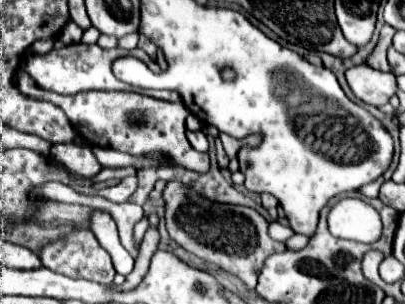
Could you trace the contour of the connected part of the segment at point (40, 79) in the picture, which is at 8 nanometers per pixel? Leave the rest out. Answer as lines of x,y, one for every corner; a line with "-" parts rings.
75,43
75,45
61,47
61,49
51,49
45,55
31,55
31,57
25,59
23,69
41,89
63,95
74,95
79,92
93,91
93,89
95,91
105,89
105,91
135,91
135,93
147,93
149,97
155,97
155,99
181,101
181,95
177,91
145,91
145,89
139,89
139,87
133,87
133,85
127,85
127,83
119,81
113,75
111,65
113,65
115,59
119,59
123,55
133,55
133,57
141,59
151,71
161,71
159,65
155,63
155,59
151,59
139,47
131,49
131,51
125,51
125,49
101,49
99,45
85,45
85,43

